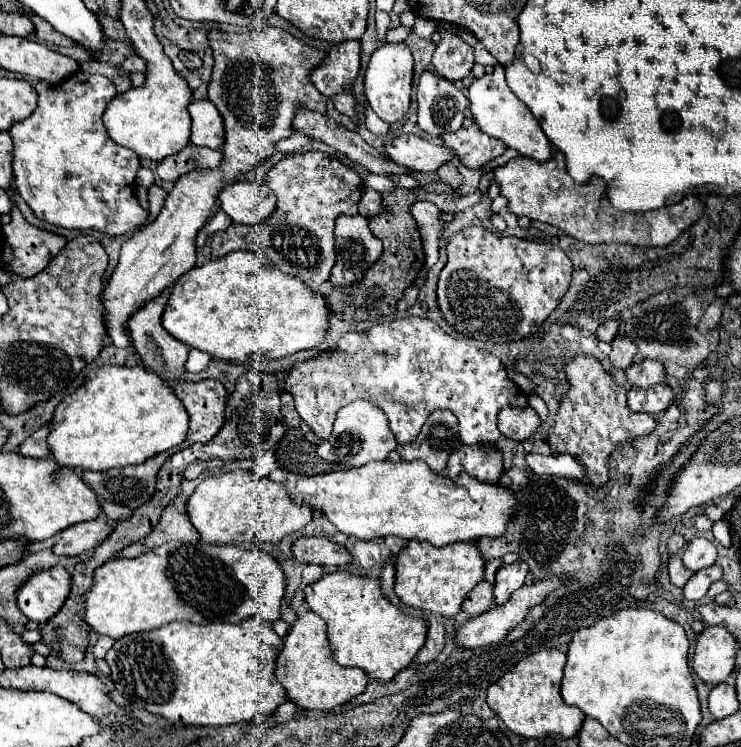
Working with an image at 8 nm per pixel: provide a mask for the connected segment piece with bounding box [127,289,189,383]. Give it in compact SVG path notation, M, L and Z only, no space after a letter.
M165 289L159 297L147 301L143 307L139 307L139 309L129 317L127 329L129 329L129 333L131 333L131 339L133 339L133 343L135 343L137 353L141 355L141 363L143 363L147 369L157 371L157 375L161 375L163 381L173 383L173 381L179 381L179 377L181 377L181 373L183 373L183 369L185 369L185 361L187 361L187 351L189 351L189 347L187 347L183 341L179 341L179 339L175 339L173 335L169 335L169 333L165 331L165 327L161 325L161 315L163 315L163 309L165 309L165 303L167 303L169 295L171 295L171 291Z

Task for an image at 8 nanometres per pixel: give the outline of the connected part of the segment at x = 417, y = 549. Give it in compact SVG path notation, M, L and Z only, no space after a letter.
M407 541L395 561L395 593L401 603L425 609L443 617L453 617L461 611L467 593L483 579L485 561L473 543L451 543L447 547L433 547L427 541Z

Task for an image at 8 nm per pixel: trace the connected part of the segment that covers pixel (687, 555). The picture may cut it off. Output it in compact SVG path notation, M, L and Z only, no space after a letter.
M691 537L691 541L683 549L683 563L697 571L711 567L715 559L717 559L717 547L707 537Z

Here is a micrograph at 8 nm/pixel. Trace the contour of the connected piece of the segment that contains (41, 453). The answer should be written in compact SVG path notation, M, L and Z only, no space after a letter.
M43 425L41 429L37 429L37 431L35 431L31 437L27 437L27 441L19 447L21 455L29 455L29 457L47 457L47 455L49 455L47 435L49 435L49 425Z

